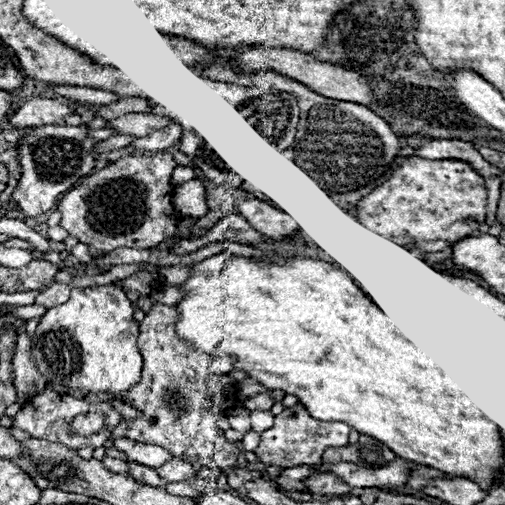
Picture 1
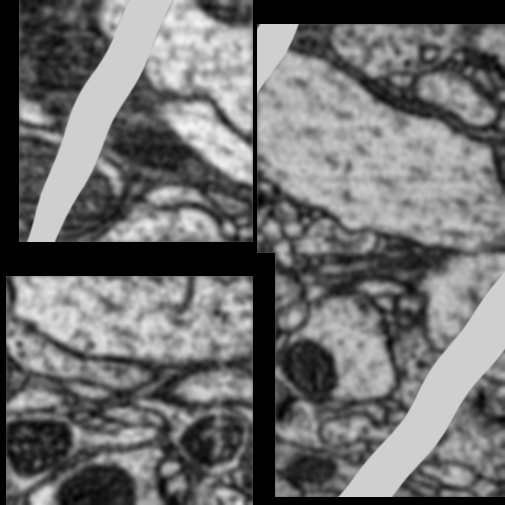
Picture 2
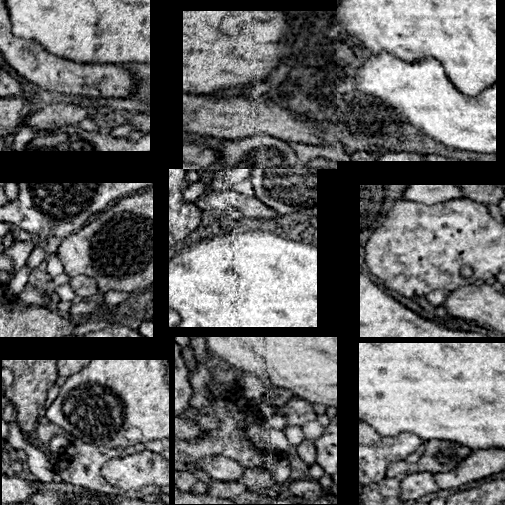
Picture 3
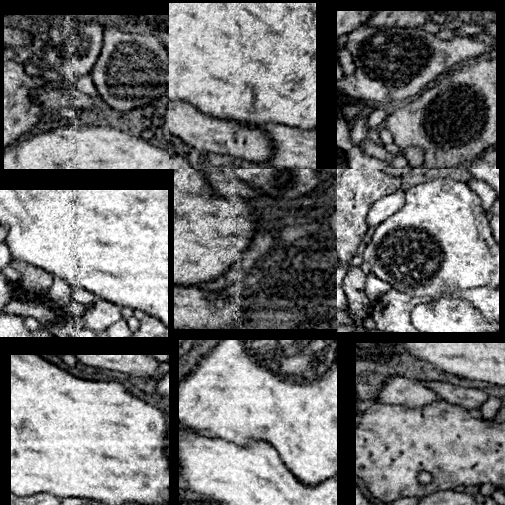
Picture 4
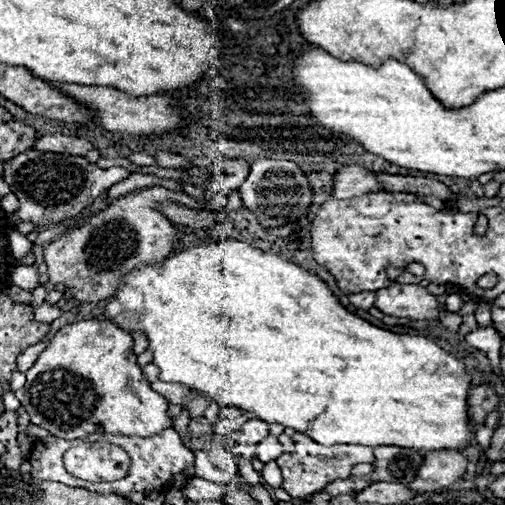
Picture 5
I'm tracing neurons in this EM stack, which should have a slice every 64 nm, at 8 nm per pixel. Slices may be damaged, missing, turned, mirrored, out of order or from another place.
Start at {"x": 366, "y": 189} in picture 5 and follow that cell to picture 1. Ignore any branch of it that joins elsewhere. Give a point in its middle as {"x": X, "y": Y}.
{"x": 437, "y": 149}

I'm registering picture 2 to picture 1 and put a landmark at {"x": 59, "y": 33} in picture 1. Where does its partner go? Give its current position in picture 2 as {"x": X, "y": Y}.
{"x": 49, "y": 325}

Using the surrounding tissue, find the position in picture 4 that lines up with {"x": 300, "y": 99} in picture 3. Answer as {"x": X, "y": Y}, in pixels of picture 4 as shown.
{"x": 281, "y": 294}

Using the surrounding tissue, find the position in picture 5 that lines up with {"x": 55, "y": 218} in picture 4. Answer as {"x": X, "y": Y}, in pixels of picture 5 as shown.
{"x": 208, "y": 335}

